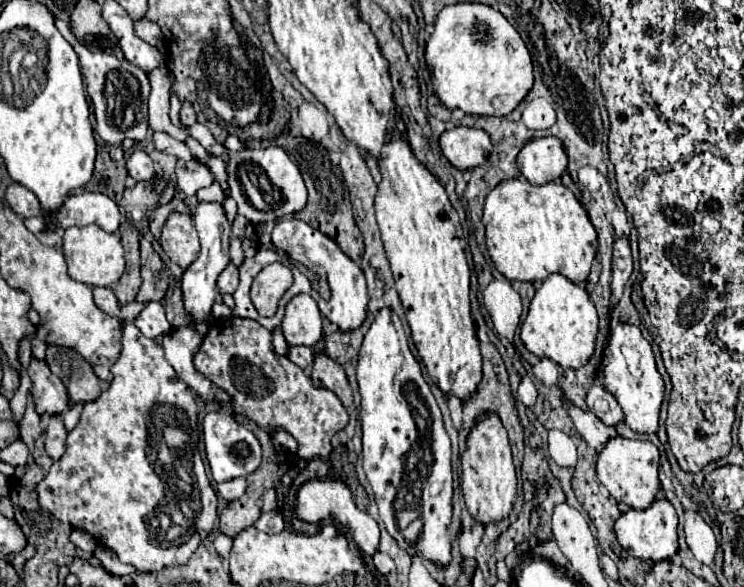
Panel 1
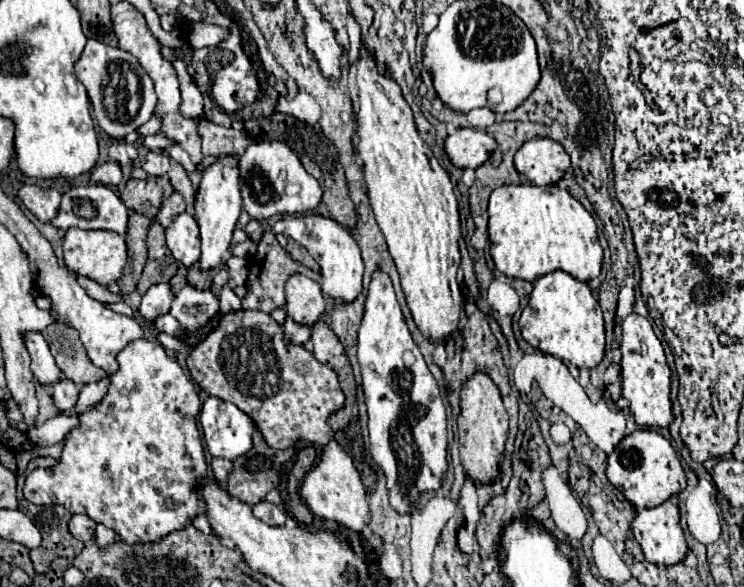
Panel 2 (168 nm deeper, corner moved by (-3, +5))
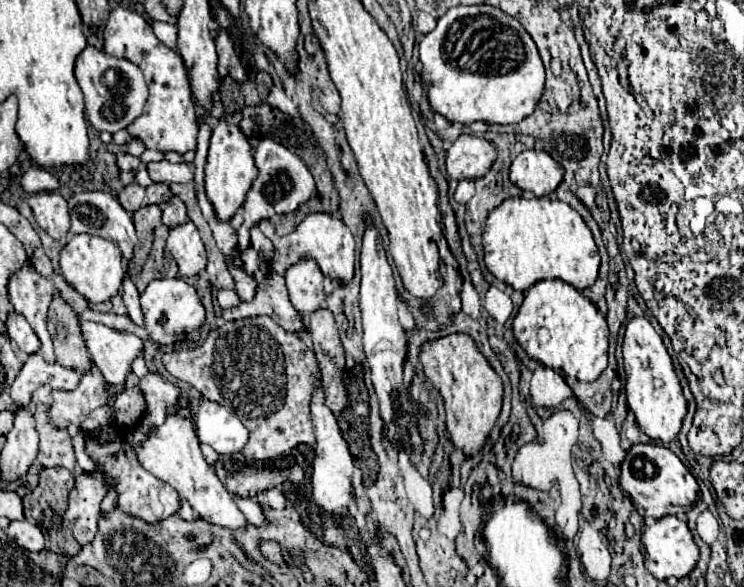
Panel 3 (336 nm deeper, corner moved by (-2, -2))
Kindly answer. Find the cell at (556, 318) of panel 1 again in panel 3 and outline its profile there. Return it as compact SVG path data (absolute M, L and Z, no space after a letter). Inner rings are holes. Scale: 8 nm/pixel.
M559 279L539 281L525 293L523 305L519 307L519 311L513 319L513 335L531 359L535 359L551 369L563 369L565 375L577 377L579 381L595 381L607 367L607 345L609 345L607 321L595 309L595 305L591 301L587 301L587 297L581 295L581 291L577 291L575 287L571 287L565 281L559 281Z

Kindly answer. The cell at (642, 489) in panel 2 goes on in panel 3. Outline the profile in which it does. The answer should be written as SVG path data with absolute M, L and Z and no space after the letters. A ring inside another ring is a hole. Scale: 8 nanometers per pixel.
M633 445L621 465L619 477L621 489L631 497L633 505L645 519L661 519L671 513L671 507L689 509L697 501L699 485L681 459L667 447L661 445Z

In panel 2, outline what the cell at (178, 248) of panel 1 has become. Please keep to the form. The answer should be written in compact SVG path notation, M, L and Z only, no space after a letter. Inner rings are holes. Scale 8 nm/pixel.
M182 212L178 214L172 224L166 228L166 246L170 248L172 256L182 262L184 266L192 266L200 258L200 234L196 220Z

